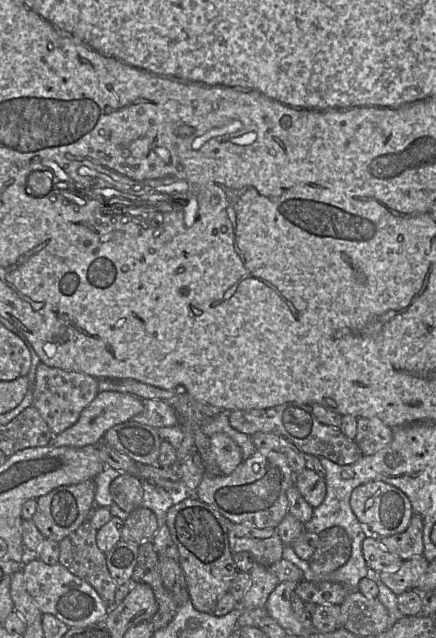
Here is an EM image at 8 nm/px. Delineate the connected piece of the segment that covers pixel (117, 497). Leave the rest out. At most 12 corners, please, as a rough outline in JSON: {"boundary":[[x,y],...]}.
{"boundary":[[121,473],[109,486],[123,512],[141,507],[142,481]]}

